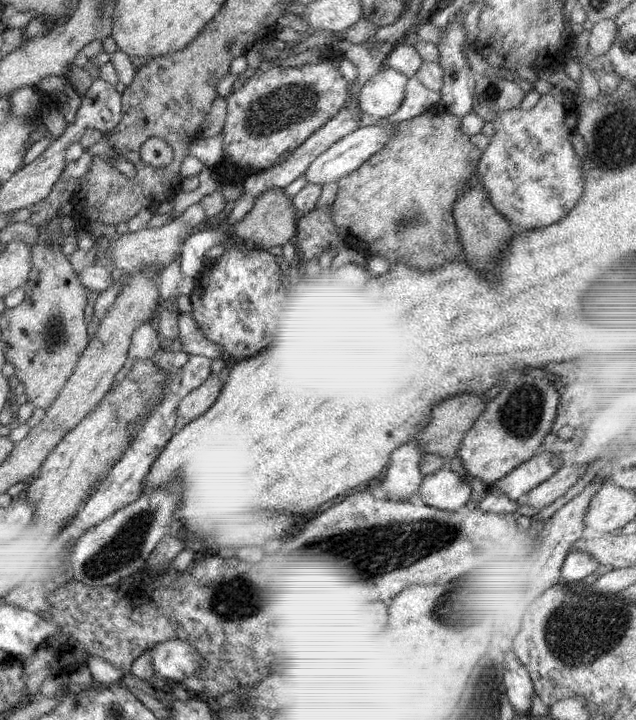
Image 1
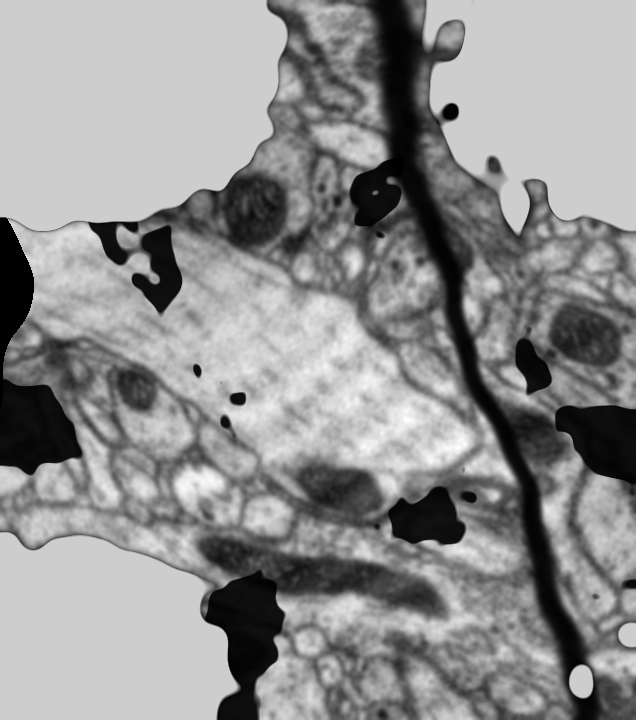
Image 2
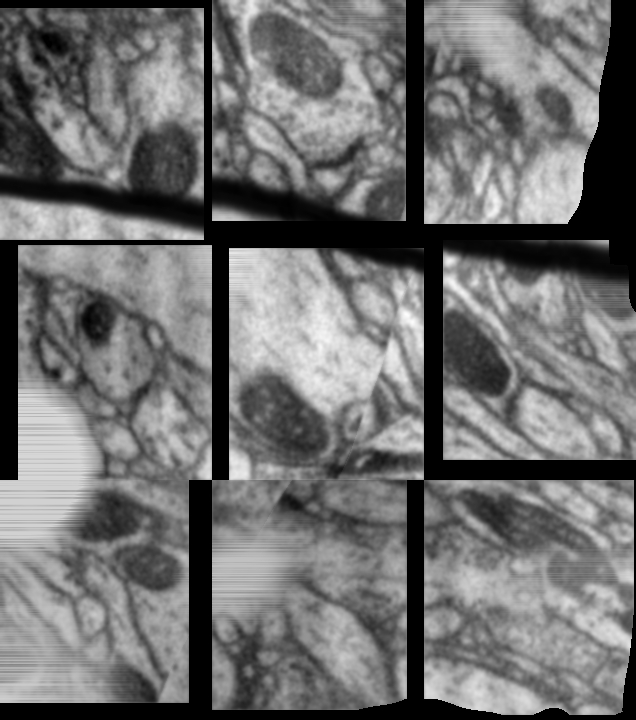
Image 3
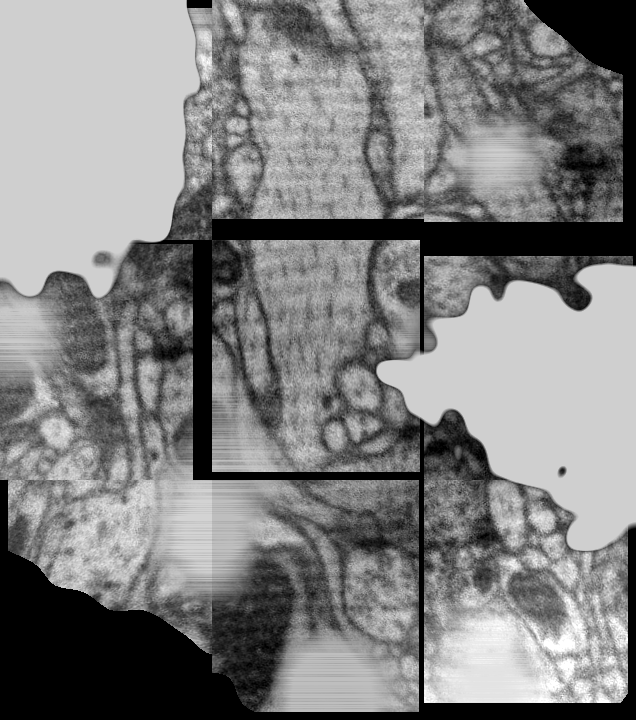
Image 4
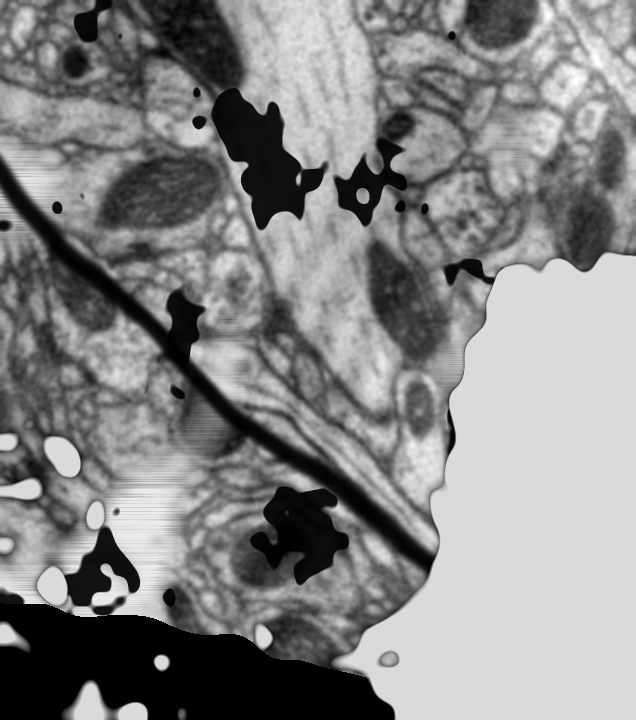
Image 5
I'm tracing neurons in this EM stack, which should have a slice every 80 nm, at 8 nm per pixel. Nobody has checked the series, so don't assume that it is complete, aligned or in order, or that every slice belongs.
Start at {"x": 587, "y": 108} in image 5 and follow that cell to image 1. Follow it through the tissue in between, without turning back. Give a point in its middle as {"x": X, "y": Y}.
{"x": 577, "y": 566}

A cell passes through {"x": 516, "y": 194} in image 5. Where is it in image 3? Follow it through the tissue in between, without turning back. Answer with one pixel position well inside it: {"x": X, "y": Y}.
{"x": 114, "y": 439}

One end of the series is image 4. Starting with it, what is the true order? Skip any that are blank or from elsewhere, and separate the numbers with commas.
4, 1, 2, 3, 5

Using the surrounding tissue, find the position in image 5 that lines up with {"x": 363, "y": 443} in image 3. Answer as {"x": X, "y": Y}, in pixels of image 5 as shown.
{"x": 403, "y": 425}

